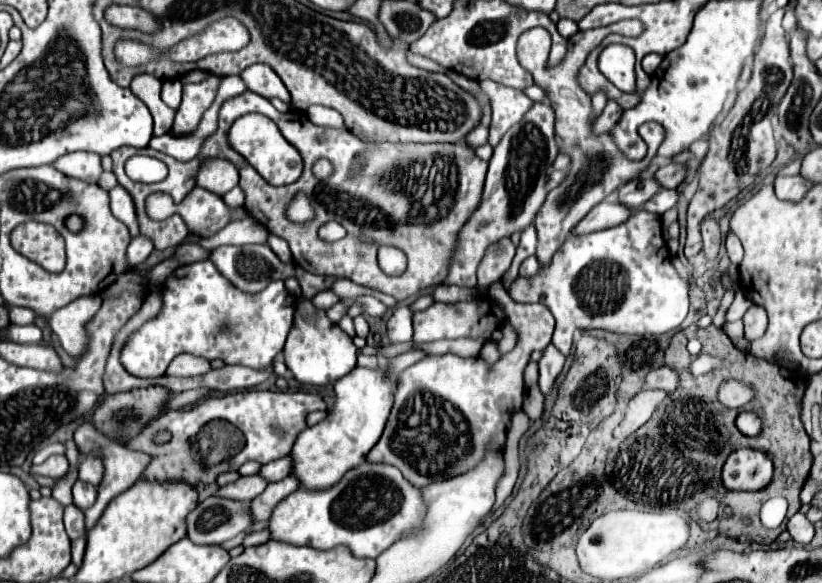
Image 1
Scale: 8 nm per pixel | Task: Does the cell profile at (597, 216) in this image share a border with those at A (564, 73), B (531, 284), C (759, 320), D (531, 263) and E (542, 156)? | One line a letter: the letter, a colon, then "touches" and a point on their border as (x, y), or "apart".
A: touches (588, 212)
B: touches (603, 228)
C: apart
D: apart
E: apart

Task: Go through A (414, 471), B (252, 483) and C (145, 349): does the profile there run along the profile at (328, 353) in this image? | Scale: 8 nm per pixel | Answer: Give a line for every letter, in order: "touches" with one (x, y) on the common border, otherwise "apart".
A: apart
B: apart
C: touches (291, 326)

